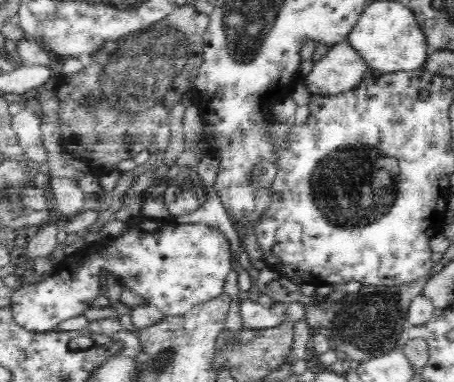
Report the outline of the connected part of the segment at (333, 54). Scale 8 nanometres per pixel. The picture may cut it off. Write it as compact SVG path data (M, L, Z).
M337 43L315 62L305 76L304 84L311 95L340 95L351 92L367 78L368 63L353 49L352 45Z

